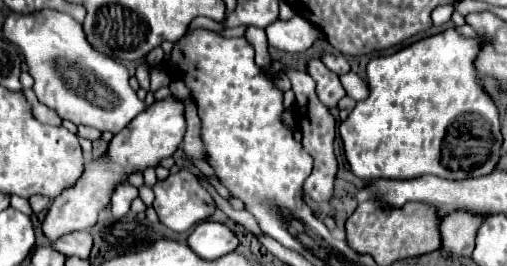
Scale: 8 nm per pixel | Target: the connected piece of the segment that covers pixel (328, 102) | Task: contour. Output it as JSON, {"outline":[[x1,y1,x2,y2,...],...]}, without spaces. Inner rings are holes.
{"outline":[[311,60,307,66,307,72,317,82,317,96,327,108,335,108,337,102,345,96,345,90,339,82,339,76,331,72,327,66,323,66,321,60]]}

